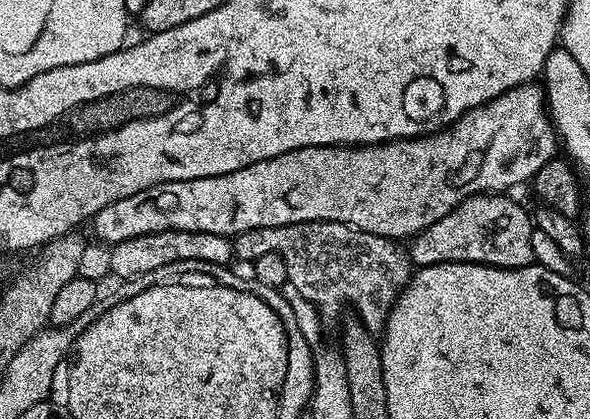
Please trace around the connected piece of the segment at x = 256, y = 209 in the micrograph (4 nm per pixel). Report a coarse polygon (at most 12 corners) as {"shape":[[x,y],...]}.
{"shape":[[536,82],[390,143],[156,183],[106,245],[343,222],[399,241],[559,151]]}

